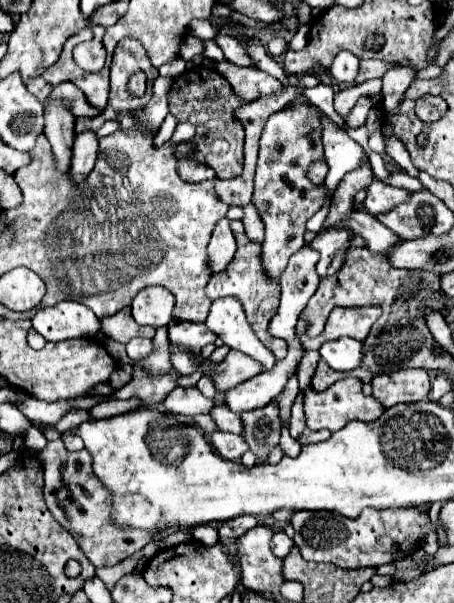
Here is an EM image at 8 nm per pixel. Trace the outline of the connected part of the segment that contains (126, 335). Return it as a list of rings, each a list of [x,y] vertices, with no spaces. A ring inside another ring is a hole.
[[[122,308],[120,312],[116,312],[114,316],[108,316],[102,322],[102,332],[110,338],[110,340],[116,340],[116,342],[122,342],[122,344],[128,344],[132,338],[136,336],[144,336],[144,338],[154,338],[156,334],[156,328],[148,328],[148,326],[138,326],[134,320],[132,320],[132,314],[130,314],[130,308]]]

